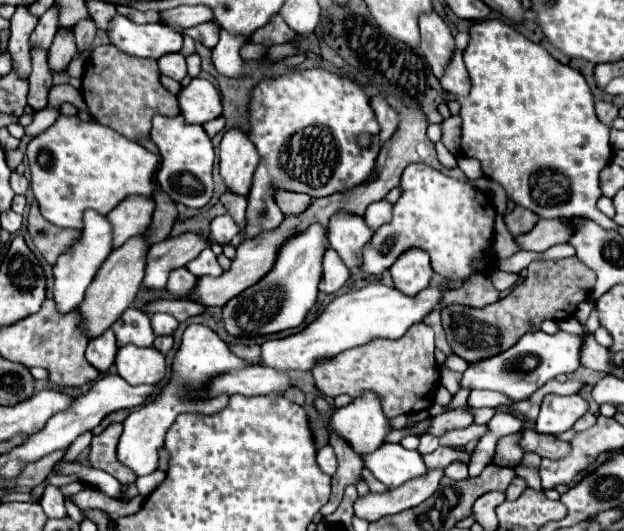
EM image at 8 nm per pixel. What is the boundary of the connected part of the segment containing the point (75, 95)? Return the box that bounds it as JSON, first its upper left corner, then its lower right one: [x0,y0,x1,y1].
[47,84,88,113]

